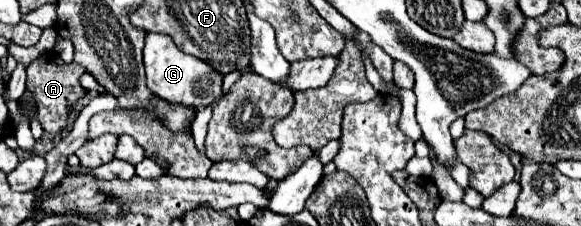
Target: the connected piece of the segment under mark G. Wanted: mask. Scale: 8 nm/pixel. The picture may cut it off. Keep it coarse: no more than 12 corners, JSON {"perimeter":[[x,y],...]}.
{"perimeter":[[147,33],[147,87],[169,103],[205,109],[223,75]]}

